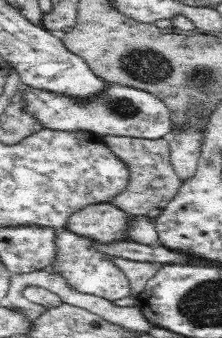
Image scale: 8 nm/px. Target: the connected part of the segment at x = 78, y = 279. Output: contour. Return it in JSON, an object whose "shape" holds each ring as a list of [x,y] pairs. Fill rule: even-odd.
{"shape":[[[65,230],[54,237],[54,244],[57,247],[57,259],[51,263],[47,270],[50,274],[50,269],[53,268],[53,271],[62,279],[69,282],[71,290],[104,297],[111,301],[123,299],[130,295],[131,288],[129,288],[127,276],[114,262],[115,257],[95,248],[90,239],[79,237],[79,235]]]}

